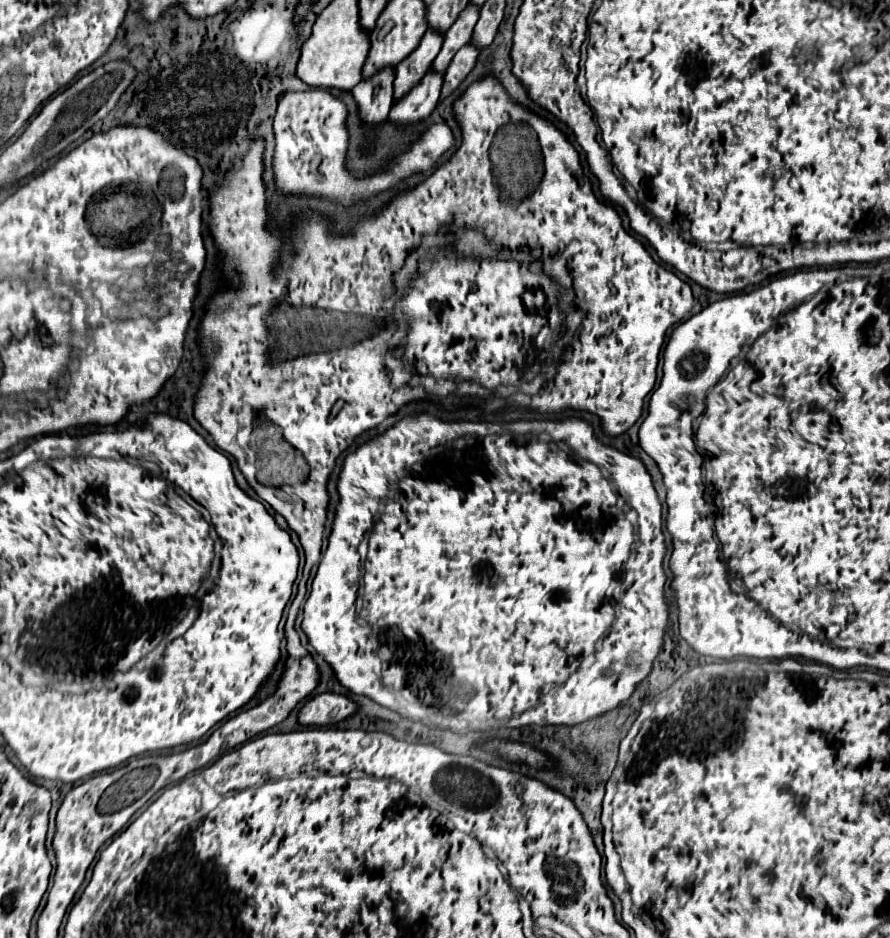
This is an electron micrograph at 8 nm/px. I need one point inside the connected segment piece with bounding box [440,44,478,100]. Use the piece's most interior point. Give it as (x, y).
(463, 62)

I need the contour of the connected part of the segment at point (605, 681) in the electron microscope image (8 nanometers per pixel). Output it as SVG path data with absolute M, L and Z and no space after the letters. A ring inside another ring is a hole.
M420 412L420 414L416 414L416 416L404 416L404 418L400 418L394 426L390 426L386 432L382 432L382 434L378 434L378 436L366 440L366 442L360 444L354 452L348 452L348 454L344 456L342 470L340 470L340 476L338 476L338 494L340 494L340 500L338 500L338 504L336 504L334 524L332 524L332 532L330 532L330 536L328 536L328 548L326 548L326 552L324 552L326 558L322 556L322 560L324 560L324 562L322 562L322 570L320 570L320 564L318 564L316 576L314 576L314 580L312 580L312 592L310 592L310 596L308 596L308 600L304 602L304 608L302 608L302 610L304 610L302 630L304 630L304 624L306 624L306 636L308 636L310 646L330 664L330 668L334 670L334 674L338 674L340 684L342 684L342 686L348 686L354 694L368 696L368 698L374 700L376 704L380 704L380 706L384 706L384 708L390 708L390 710L396 710L396 712L400 712L400 714L406 716L406 718L420 720L422 724L430 726L430 728L452 730L452 732L466 734L466 732L476 732L476 730L480 730L480 732L484 732L484 730L490 732L490 730L496 730L496 728L524 728L524 726L532 726L532 724L538 724L538 726L576 726L576 724L582 724L582 722L586 722L586 720L590 720L590 718L596 718L596 716L602 716L602 714L606 714L606 712L610 712L610 710L616 710L622 702L626 702L626 700L632 696L632 692L636 690L636 686L638 686L642 680L648 678L648 674L650 674L650 670L652 670L652 664L654 664L654 660L656 660L656 656L658 656L658 652L660 652L660 648L662 648L662 644L664 644L664 632L666 632L666 626L668 626L668 620L670 620L670 600L666 598L666 590L664 590L668 576L666 576L664 566L662 566L664 556L666 556L666 544L664 544L664 534L662 534L662 506L660 506L658 494L656 494L656 490L654 490L652 476L648 474L648 470L646 470L646 466L642 464L642 460L638 460L638 458L634 458L634 456L630 456L630 454L624 454L624 452L620 452L620 450L616 450L616 448L606 446L604 442L600 442L600 440L596 438L594 428L592 428L590 422L576 417L564 418L558 421L532 420L532 422L524 422L524 420L522 420L518 422L508 422L506 424L486 421L472 422L466 420L448 422L446 420L440 420L440 418L436 418L436 416L432 416L430 412ZM522 424L534 424L534 428L544 428L542 432L544 432L544 434L551 434L553 440L542 438L538 432L530 432L530 434L520 432L520 430L524 430ZM422 452L424 452L424 462L422 462L422 466L418 466L418 470L414 470L410 476L406 476L406 474L408 474L408 468L410 468L412 464L423 460ZM392 486L396 488L396 492L386 500L384 512L382 512L382 516L378 518L378 522L374 524L374 520L376 520L376 516L378 516L378 512L380 512L382 498L388 496L388 492L392 490ZM620 496L626 498L626 502L628 502L630 508L636 508L636 512L638 512L638 516L640 516L640 526L646 526L646 532L640 530L640 526L638 526L638 540L636 540L636 526L630 524L630 522L624 518L624 510L616 506L616 502L618 502ZM370 528L372 528L372 532L370 532L370 538L368 538L368 554L366 554L366 560L364 560L364 576L362 576L362 586L364 586L364 588L362 588L362 612L360 612L360 618L362 618L364 622L360 622L360 620L357 620L356 614L356 592L358 592L358 588L360 588L358 578L360 578L360 568L363 568L363 566L361 565L361 557L357 549L358 544L366 537L366 532L368 532ZM626 564L628 564L628 572L634 572L634 584L632 584L632 586L626 586L626 582L624 582L624 580L626 580ZM386 618L402 618L402 624L414 624L414 640L402 638L402 634L400 634L400 622L388 622ZM379 658L382 660L382 672L380 672L380 674L402 674L402 672L406 670L406 684L404 684L404 678L398 678L396 686L392 688L394 694L392 694L390 690L386 690L384 682L382 682L380 676L374 672L372 660L379 661Z

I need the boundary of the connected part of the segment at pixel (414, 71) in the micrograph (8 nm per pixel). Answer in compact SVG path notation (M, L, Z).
M428 30L424 34L420 46L396 66L394 102L400 100L400 96L404 96L404 92L408 92L408 88L416 86L424 78L424 72L428 72L436 54L440 52L440 48L442 48L442 36L438 32Z

